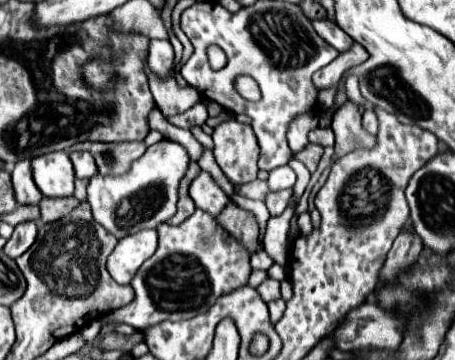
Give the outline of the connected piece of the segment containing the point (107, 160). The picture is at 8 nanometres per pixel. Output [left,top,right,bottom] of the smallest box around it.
[69,141,147,175]

